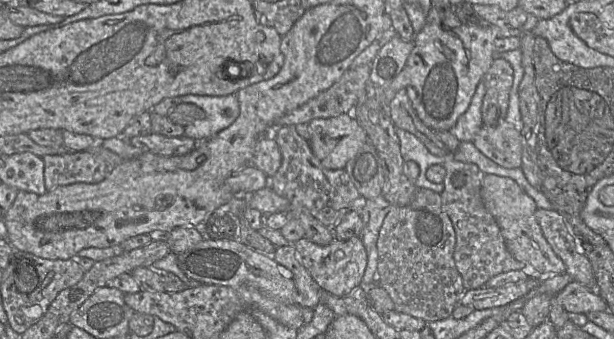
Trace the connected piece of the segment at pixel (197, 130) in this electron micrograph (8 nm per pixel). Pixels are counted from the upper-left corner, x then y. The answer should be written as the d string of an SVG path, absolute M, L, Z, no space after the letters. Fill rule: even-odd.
M236 94L226 96L184 95L181 103L192 103L203 109L205 119L195 120L184 127L182 137L204 142L229 127L239 116L239 102Z

